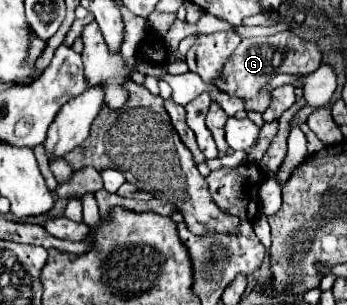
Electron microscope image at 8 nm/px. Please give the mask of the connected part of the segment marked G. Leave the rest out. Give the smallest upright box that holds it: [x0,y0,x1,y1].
[216,33,322,113]

